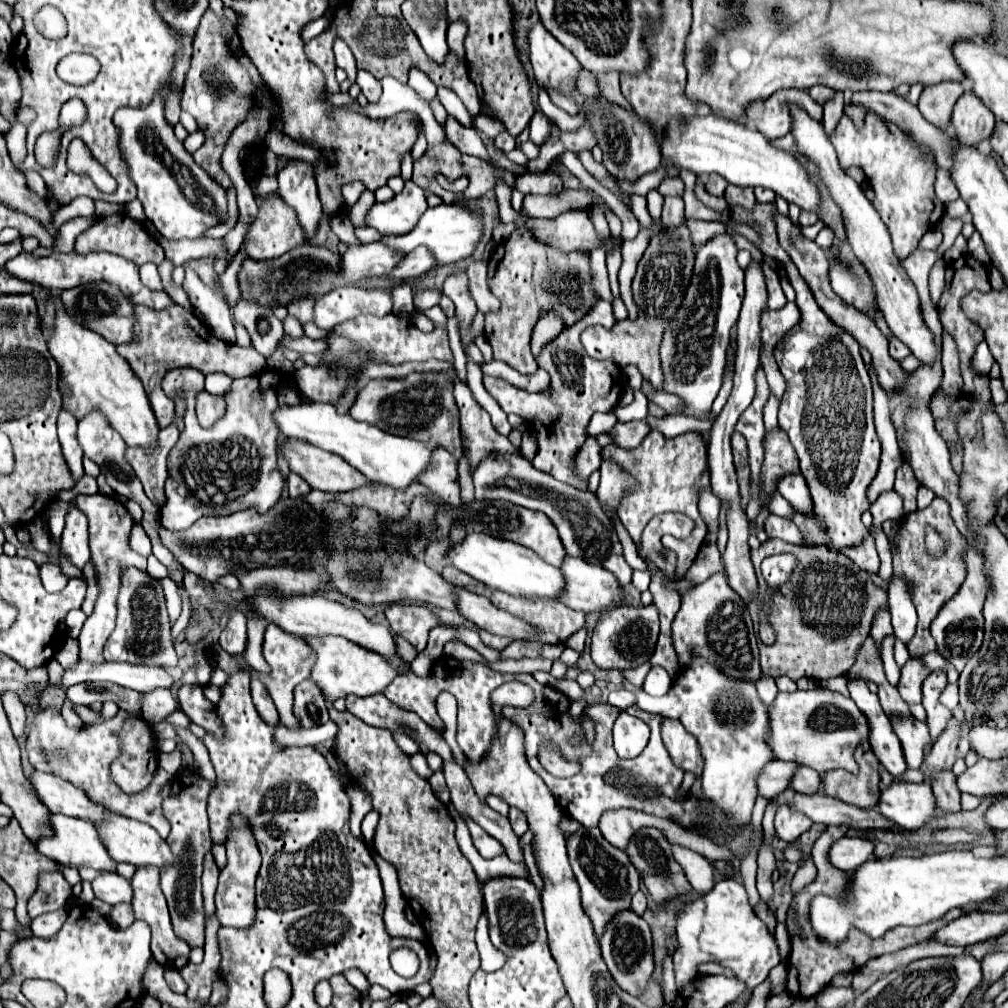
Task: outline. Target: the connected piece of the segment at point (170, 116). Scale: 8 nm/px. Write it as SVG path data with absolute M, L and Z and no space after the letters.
M171 92L171 94L167 96L167 104L165 104L165 118L167 118L167 122L177 124L177 122L179 122L179 112L181 112L179 92Z

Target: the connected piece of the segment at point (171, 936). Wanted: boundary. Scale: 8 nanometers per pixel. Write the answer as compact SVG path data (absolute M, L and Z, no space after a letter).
M145 866L145 868L137 868L133 878L131 878L131 886L133 886L133 914L137 920L143 920L151 926L151 952L153 958L163 966L163 956L165 956L165 966L167 968L175 968L181 970L187 962L189 962L189 944L179 940L173 932L171 926L171 918L169 918L169 910L167 910L167 902L163 898L163 892L159 890L159 868L155 866Z

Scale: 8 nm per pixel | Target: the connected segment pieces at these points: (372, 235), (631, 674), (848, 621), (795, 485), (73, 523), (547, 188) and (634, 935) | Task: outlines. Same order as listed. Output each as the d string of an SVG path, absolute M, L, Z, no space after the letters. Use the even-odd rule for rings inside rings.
M367 226L355 228L355 236L359 238L359 242L377 242L379 240L379 232L377 230L371 230Z
M641 664L639 668L623 670L623 676L625 676L625 680L627 680L627 682L631 682L631 684L635 684L635 686L641 686L649 670L651 670L651 666L647 666L647 664Z
M769 538L757 550L751 550L751 560L761 584L761 606L771 594L767 618L775 630L775 642L771 646L759 642L763 676L789 676L791 680L801 676L815 680L845 676L855 664L857 652L867 640L877 612L889 610L889 582L879 580L879 584L875 584L873 576L877 574L861 570L855 562L849 566L849 558L845 554L833 552L825 546L795 546ZM785 552L797 558L797 566L789 582L771 592L759 564L767 556Z
M801 472L797 474L785 474L779 478L777 482L777 490L781 492L781 496L785 500L791 502L791 506L799 512L805 512L811 510L811 496L809 496L809 490L807 490L807 484L805 484L805 478Z
M71 506L67 520L65 520L65 530L61 536L61 550L67 556L67 560L81 570L89 562L87 518L83 518L83 514L79 514L79 510L75 510L75 506Z
M530 172L516 177L515 188L523 194L560 193L563 190L561 179L552 172L533 174Z
M621 910L619 914L613 916L613 920L609 920L599 942L601 942L603 960L615 982L625 992L639 996L645 990L653 972L653 948L651 948L651 932L647 922L631 910Z

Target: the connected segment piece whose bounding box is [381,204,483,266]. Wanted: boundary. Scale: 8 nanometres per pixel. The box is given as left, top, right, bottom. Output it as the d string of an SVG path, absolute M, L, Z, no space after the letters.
M441 204L437 208L425 210L425 214L419 218L417 226L411 232L407 232L403 236L383 236L381 242L399 254L409 254L417 246L425 246L433 254L435 262L439 266L443 266L443 264L451 264L451 262L471 256L481 238L481 232L483 232L481 216L473 214L471 210L463 208L461 204Z

